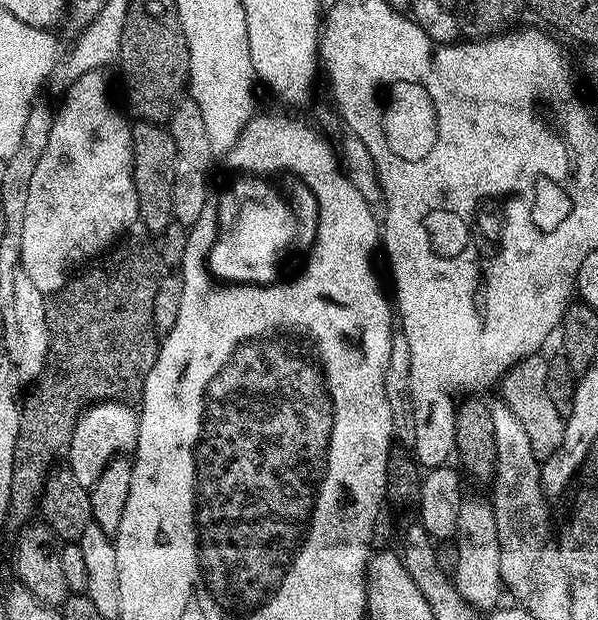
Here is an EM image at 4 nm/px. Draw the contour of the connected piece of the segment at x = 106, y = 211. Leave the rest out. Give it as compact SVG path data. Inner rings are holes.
M91 70L68 85L71 87L68 88L63 103L55 110L49 144L45 144L45 152L41 152L41 160L37 160L33 180L29 180L29 200L25 203L25 232L21 232L19 264L25 276L33 280L37 292L44 296L56 294L67 283L72 271L102 255L122 230L139 222L135 181L131 179L131 165L135 155L131 150L132 123L126 122L111 107L107 82L101 75L99 70Z

